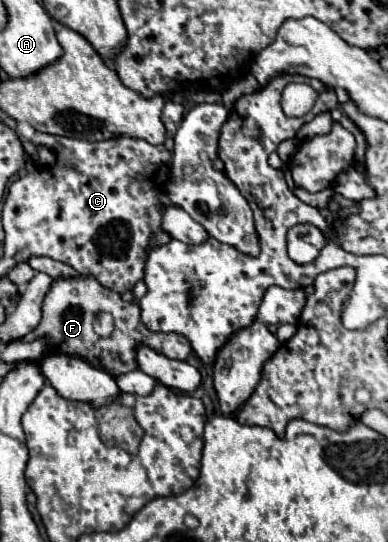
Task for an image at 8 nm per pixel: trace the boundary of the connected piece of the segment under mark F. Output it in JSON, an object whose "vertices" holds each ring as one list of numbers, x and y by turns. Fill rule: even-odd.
{"vertices":[[94,276,56,278,52,282,50,292,44,298,40,326,32,330,28,336,24,336,22,340,30,342,40,336,46,336,50,340,50,346,48,346,50,352,66,352,66,354,82,356,92,366,102,368,114,376,138,368,136,344,148,344,156,352,174,360,186,360,190,354,190,344,184,336,148,332,148,328,140,324,140,306,136,302,124,302,118,292,104,288],[98,312,110,312,114,316,114,332,110,334,110,338,100,338,94,332,94,318]]}

